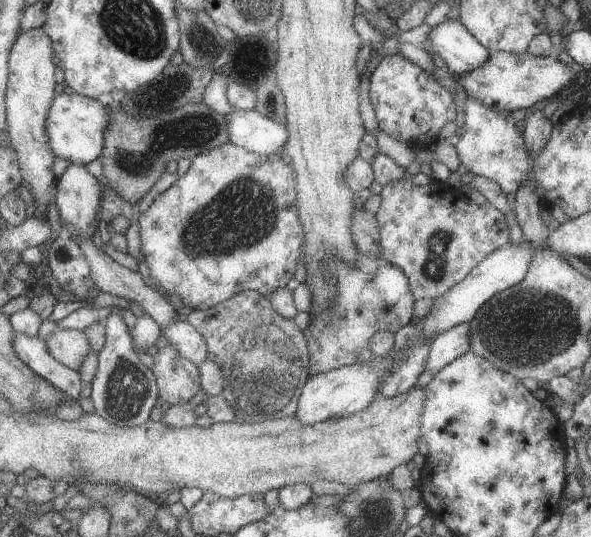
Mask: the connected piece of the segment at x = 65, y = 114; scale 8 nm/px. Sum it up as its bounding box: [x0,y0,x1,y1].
[47,92,111,165]

